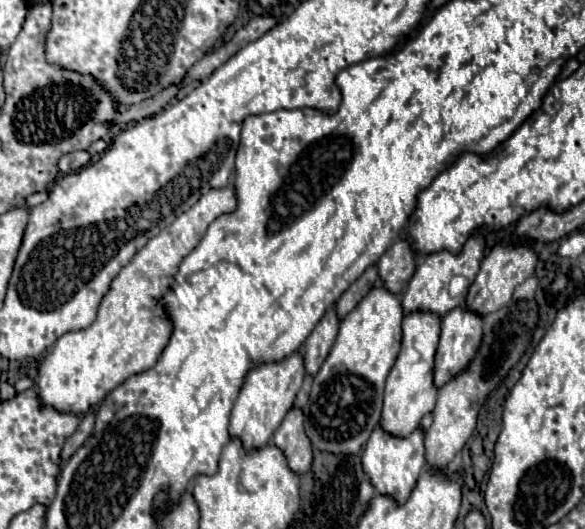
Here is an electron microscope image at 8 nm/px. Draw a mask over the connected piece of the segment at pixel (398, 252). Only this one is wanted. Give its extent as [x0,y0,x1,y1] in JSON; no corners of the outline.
[377,239,417,295]

